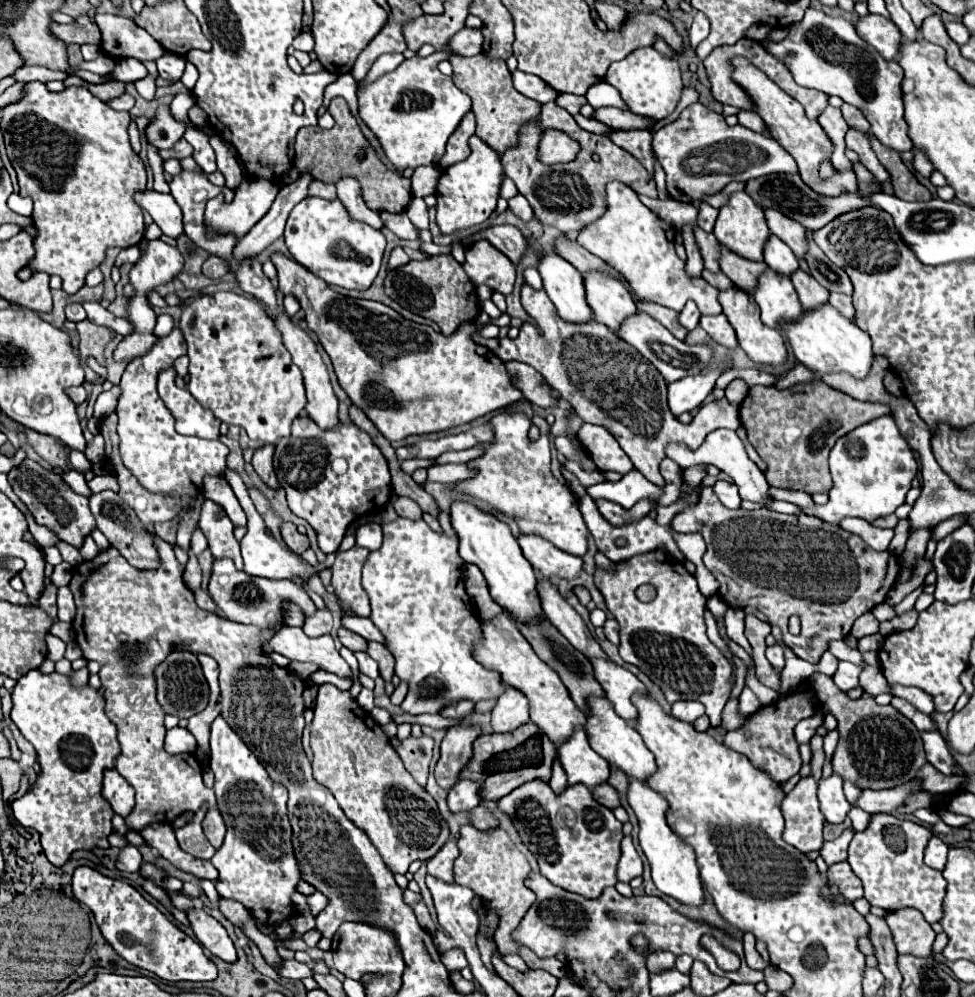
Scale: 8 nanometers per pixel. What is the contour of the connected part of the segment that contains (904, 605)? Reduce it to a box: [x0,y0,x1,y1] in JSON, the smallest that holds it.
[894,588,924,616]

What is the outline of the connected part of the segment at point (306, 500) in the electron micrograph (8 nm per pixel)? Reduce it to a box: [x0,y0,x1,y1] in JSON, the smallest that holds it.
[274,416,390,554]

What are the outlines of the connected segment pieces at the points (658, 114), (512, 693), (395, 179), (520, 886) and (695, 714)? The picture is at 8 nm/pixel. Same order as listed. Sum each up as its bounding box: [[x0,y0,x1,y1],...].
[[604,48,682,118],[492,688,528,732],[294,96,410,212],[454,824,566,979],[672,702,704,722]]

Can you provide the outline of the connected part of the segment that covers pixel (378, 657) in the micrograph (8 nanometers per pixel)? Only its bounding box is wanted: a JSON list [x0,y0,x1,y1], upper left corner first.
[366,642,394,682]

